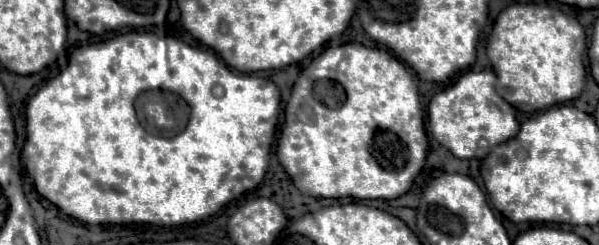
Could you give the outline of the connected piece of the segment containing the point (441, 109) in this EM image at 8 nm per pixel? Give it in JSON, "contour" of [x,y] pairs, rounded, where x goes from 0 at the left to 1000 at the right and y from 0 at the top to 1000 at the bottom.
{"contour":[[[820,282],[800,298],[780,290],[756,355],[730,380],[720,404],[716,543],[760,641],[806,649],[826,592],[863,551],[866,502],[860,486],[860,445],[833,396],[833,380],[826,371],[826,331],[830,314]]]}

